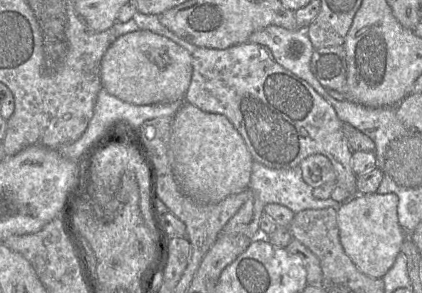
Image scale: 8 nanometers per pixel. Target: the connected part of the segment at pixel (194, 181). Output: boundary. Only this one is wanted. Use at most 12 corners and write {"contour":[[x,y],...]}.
{"contour":[[184,103],[168,157],[204,204],[249,186],[253,158],[223,115]]}

